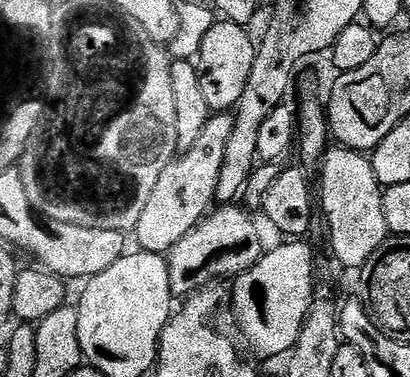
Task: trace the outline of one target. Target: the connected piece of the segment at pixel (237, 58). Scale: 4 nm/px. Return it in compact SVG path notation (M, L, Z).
M217 20L210 32L206 32L206 40L202 40L202 48L194 60L194 65L198 80L202 80L202 97L205 98L209 111L235 111L236 105L242 100L242 92L246 92L246 83L250 81L256 48L250 42L247 29L233 22Z

